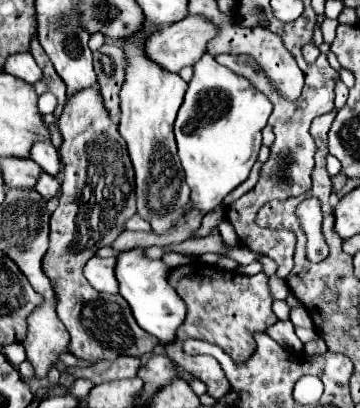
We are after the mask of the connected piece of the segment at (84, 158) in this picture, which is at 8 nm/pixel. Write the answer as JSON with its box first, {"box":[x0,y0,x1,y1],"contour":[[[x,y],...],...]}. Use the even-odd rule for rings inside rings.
{"box":[43,88,159,362],"contour":[[[97,88],[83,90],[81,94],[75,94],[71,100],[67,100],[65,110],[57,122],[57,128],[63,138],[59,146],[59,154],[61,154],[61,162],[65,164],[65,170],[63,170],[59,206],[51,214],[51,240],[49,240],[49,250],[43,258],[43,272],[51,280],[59,300],[57,316],[61,318],[61,322],[67,326],[71,334],[69,352],[75,354],[77,358],[85,358],[93,362],[101,358],[113,360],[121,354],[143,356],[151,352],[159,344],[159,340],[139,328],[125,298],[115,298],[111,294],[97,292],[83,276],[83,266],[87,264],[87,260],[93,258],[101,246],[111,246],[115,238],[125,230],[125,222],[135,214],[135,172],[127,154],[125,140],[121,138],[117,124],[111,122]]]}

